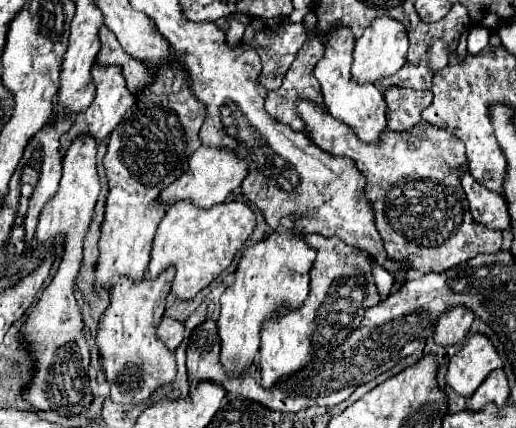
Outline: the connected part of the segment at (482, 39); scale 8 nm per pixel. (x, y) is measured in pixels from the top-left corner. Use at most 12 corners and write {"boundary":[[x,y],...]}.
{"boundary":[[471,28],[467,34],[469,54],[481,54],[489,42],[487,28]]}

